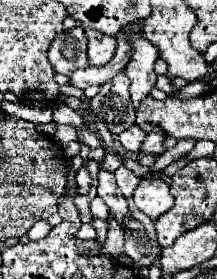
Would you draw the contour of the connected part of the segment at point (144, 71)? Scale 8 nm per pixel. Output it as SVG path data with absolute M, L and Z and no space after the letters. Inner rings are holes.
M129 30L127 38L133 44L133 56L125 66L125 74L131 80L131 100L137 108L139 102L155 88L157 74L153 70L153 64L159 58L159 52L147 38L139 34L139 30Z

